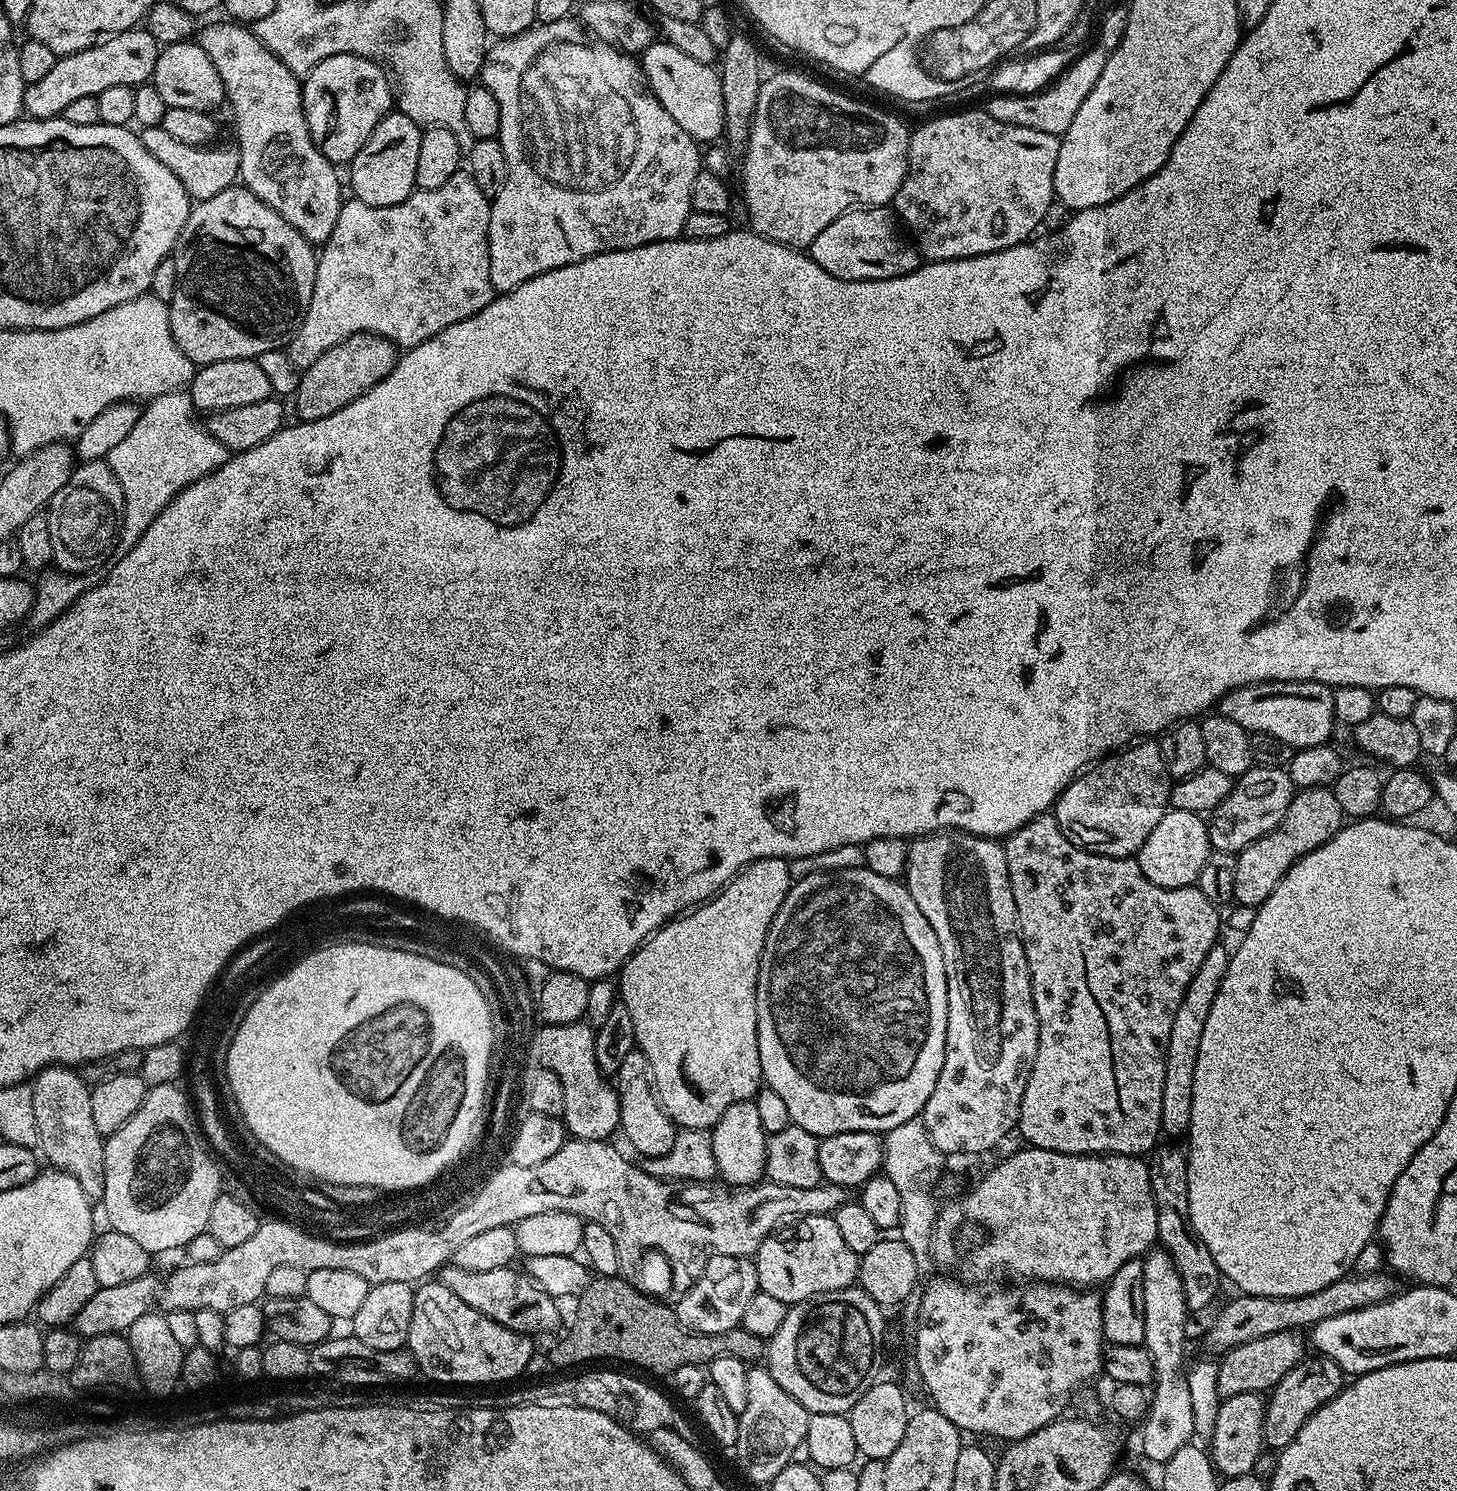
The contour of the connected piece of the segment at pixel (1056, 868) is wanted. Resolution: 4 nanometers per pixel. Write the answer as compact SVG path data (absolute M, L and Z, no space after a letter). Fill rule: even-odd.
M1052 814L1035 816L1030 822L1026 822L1026 826L1007 837L1003 845L1008 859L1010 886L1014 894L1016 923L1020 940L1024 943L1032 997L1040 1023L1038 1054L1026 1082L1026 1094L1022 1094L1019 1135L1024 1135L1025 1145L1062 1154L1143 1157L1157 1147L1162 1136L1162 1082L1166 1082L1166 1046L1170 1042L1170 1026L1174 1023L1174 1014L1178 1014L1178 1006L1182 1006L1182 998L1186 994L1186 986L1190 986L1190 978L1198 974L1198 966L1202 966L1206 954L1210 954L1210 950L1220 939L1221 913L1216 913L1219 912L1217 905L1212 904L1198 886L1154 886L1154 882L1150 882L1150 878L1142 874L1136 859L1099 856L1097 852L1088 852L1085 848L1078 847L1070 842L1070 838L1066 838L1066 834L1062 834L1056 817Z

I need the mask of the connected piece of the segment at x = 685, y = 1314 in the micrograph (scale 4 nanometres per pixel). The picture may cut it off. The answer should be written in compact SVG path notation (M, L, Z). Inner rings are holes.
M712 1256L706 1262L704 1273L692 1283L687 1294L675 1301L676 1320L689 1332L702 1336L739 1329L742 1313L759 1287L756 1266L749 1257Z

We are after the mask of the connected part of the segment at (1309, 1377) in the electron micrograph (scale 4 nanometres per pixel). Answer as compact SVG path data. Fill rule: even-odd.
M1319 1354L1309 1355L1299 1360L1270 1390L1264 1406L1264 1442L1269 1449L1279 1450L1286 1447L1302 1430L1302 1426L1326 1402L1330 1402L1346 1383L1346 1373L1330 1358Z

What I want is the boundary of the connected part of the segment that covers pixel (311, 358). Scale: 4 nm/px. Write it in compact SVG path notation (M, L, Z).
M466 170L456 172L454 178L450 178L450 182L446 182L446 186L438 186L434 190L421 188L413 191L412 195L407 196L405 200L394 206L379 208L355 198L345 199L341 203L338 222L334 222L334 230L330 234L330 238L319 249L316 277L314 278L314 294L310 298L306 318L302 318L294 338L288 343L286 349L290 362L294 362L294 366L301 370L309 368L314 362L318 362L318 358L322 358L322 354L326 354L326 350L330 350L330 346L338 346L338 342L359 332L373 332L384 336L401 349L407 350L434 338L434 334L446 330L446 326L454 326L454 322L462 322L466 318L478 314L478 310L485 308L494 299L494 289L490 282L490 242L488 241L491 209L490 197L482 190L478 190L478 182L474 182L474 178Z

